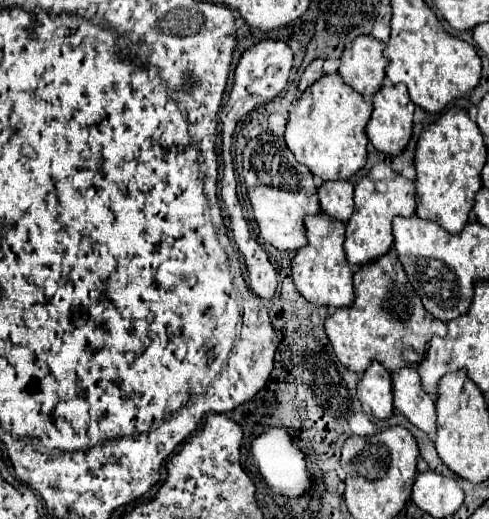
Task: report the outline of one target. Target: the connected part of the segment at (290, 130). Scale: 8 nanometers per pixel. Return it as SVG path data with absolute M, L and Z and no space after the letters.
M327 73L325 77L317 79L309 89L303 91L299 103L289 113L289 121L285 127L285 143L289 145L295 159L307 165L311 173L315 173L323 181L349 179L365 165L365 157L367 157L365 125L369 117L371 117L371 103L365 103L365 99L353 87L349 87L339 73Z

